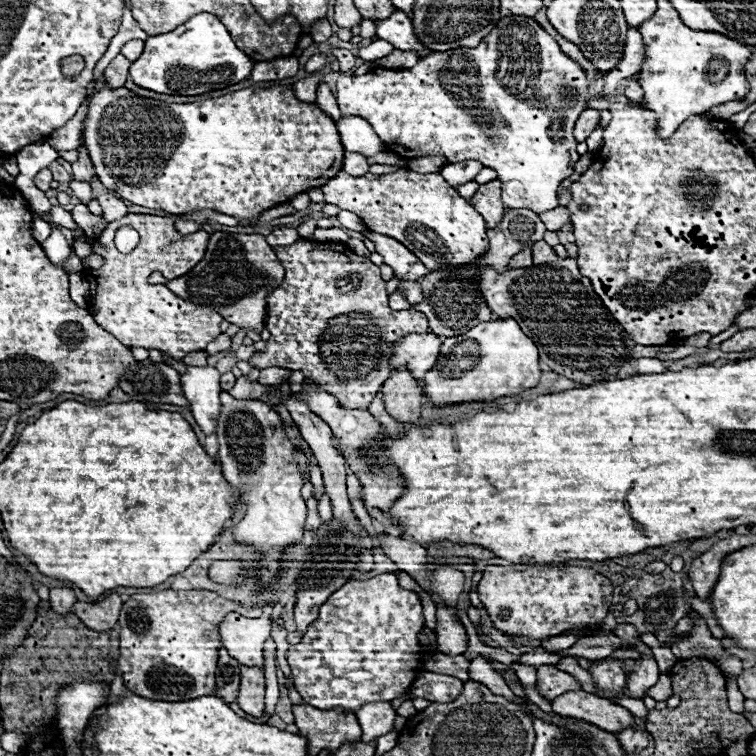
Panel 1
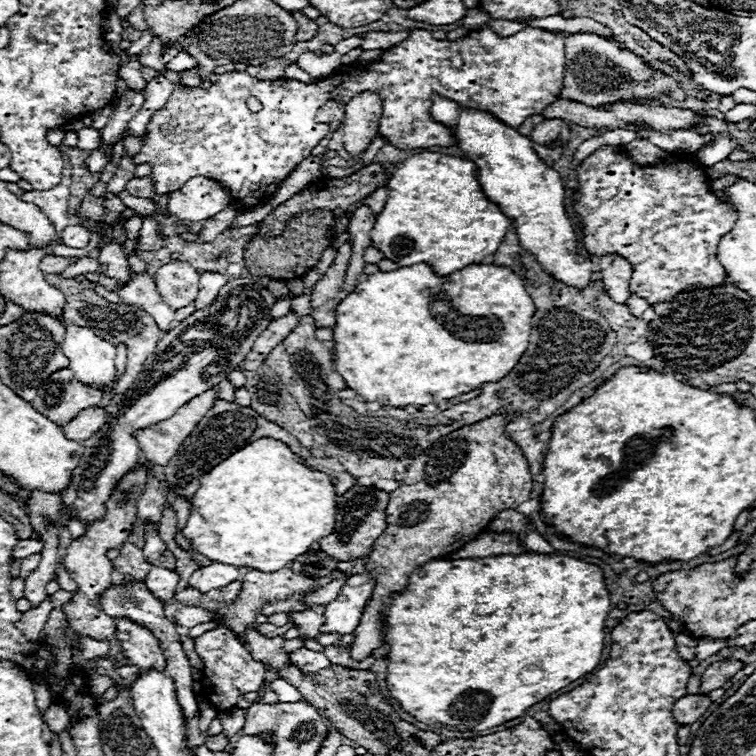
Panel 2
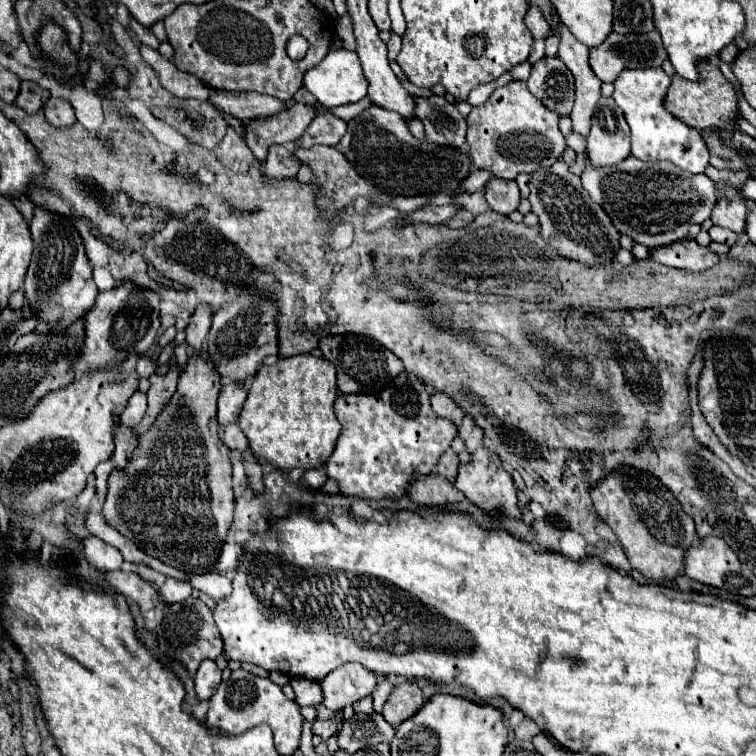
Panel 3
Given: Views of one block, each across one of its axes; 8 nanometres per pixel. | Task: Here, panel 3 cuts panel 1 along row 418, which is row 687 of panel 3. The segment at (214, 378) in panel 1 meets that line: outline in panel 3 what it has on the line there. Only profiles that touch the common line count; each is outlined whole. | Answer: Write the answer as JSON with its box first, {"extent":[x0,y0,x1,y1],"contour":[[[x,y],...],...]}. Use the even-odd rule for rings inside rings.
{"extent":[196,660,222,700],"contour":[[[202,660],[196,672],[196,694],[200,700],[210,700],[222,680],[222,672],[214,660]]]}

